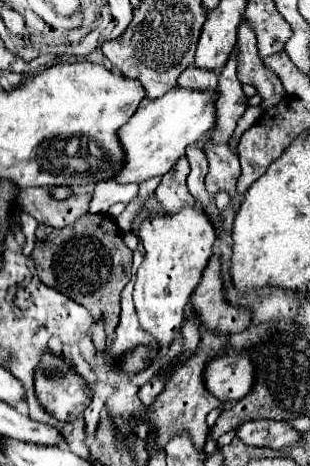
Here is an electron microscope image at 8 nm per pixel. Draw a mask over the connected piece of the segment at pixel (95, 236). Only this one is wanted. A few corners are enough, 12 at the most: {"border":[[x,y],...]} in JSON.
{"border":[[101,213],[39,225],[41,283],[119,323],[133,251]]}

